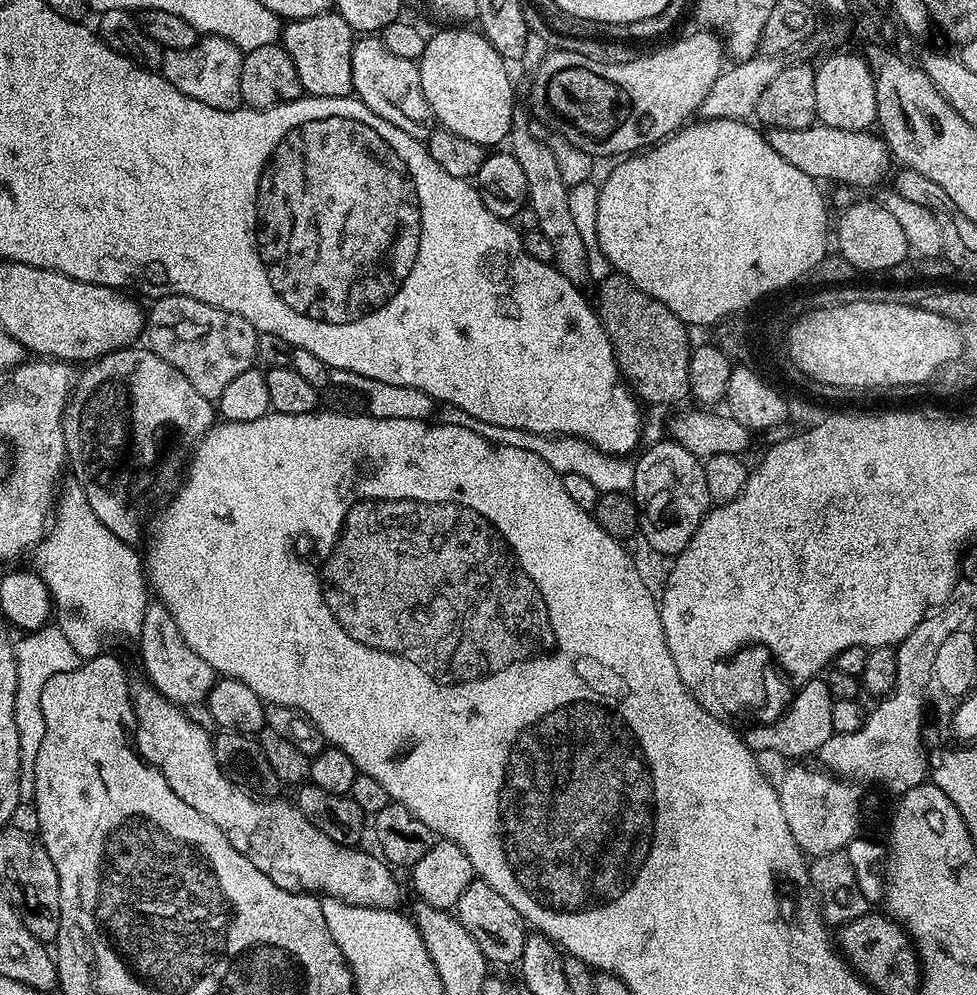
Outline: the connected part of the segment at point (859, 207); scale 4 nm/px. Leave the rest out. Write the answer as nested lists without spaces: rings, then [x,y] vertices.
[[[875,199],[860,200],[852,204],[840,216],[840,225],[835,225],[834,240],[840,243],[838,252],[844,256],[846,262],[856,267],[857,273],[880,272],[886,274],[892,266],[909,257],[905,231],[901,224],[886,210],[877,204]]]

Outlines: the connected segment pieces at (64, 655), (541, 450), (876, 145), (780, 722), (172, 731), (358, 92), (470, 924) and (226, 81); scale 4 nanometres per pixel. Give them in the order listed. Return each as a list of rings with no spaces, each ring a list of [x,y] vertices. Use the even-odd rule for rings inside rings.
[[[49,622],[42,628],[29,631],[21,640],[15,641],[16,650],[16,693],[14,694],[14,718],[20,735],[20,778],[25,789],[34,786],[34,766],[38,758],[38,746],[42,746],[42,738],[46,738],[46,718],[42,718],[42,686],[54,678],[54,674],[62,674],[74,670],[82,662],[78,650],[70,646],[66,634],[55,623]]]
[[[441,403],[436,410],[436,420],[439,424],[458,425],[464,429],[472,429],[479,436],[486,438],[493,444],[515,446],[530,453],[538,454],[555,472],[563,476],[566,473],[579,474],[594,484],[600,493],[628,492],[632,489],[635,463],[627,457],[615,456],[603,452],[583,437],[542,437],[534,432],[510,430],[508,427],[493,426],[480,422],[467,414],[461,407],[453,404]]]
[[[817,122],[802,130],[769,128],[766,139],[771,148],[778,150],[778,154],[782,154],[786,162],[790,162],[790,166],[802,170],[802,174],[806,174],[811,180],[841,180],[852,188],[873,187],[872,189],[885,183],[883,180],[888,172],[890,153],[888,145],[875,131],[842,130]]]
[[[817,678],[806,682],[796,691],[791,704],[777,720],[749,727],[742,739],[756,754],[773,752],[776,756],[808,756],[811,752],[812,755],[819,753],[823,744],[834,734],[830,722],[832,702],[827,679]]]
[[[141,682],[137,688],[135,685],[131,689],[130,699],[132,713],[136,716],[134,725],[136,751],[163,774],[170,790],[174,790],[174,794],[178,794],[178,798],[182,798],[186,806],[194,806],[198,814],[210,818],[210,822],[214,822],[214,826],[218,826],[218,830],[226,834],[230,846],[234,846],[234,850],[250,858],[250,862],[254,862],[254,866],[258,866],[258,870],[262,870],[262,874],[266,874],[270,882],[282,886],[282,890],[287,892],[319,894],[341,904],[352,904],[356,908],[395,909],[399,905],[396,904],[400,900],[400,884],[395,876],[397,873],[379,855],[371,856],[368,852],[360,852],[359,847],[347,848],[326,838],[326,834],[322,834],[322,830],[318,830],[318,826],[314,826],[291,799],[257,798],[253,793],[238,787],[230,778],[226,778],[216,761],[210,732],[208,736],[207,730],[199,728],[184,713],[187,711],[183,707],[170,703],[151,684]]]
[[[364,34],[353,43],[352,91],[355,99],[364,103],[374,114],[378,114],[378,118],[386,118],[386,122],[390,122],[390,126],[398,126],[398,130],[406,130],[406,134],[410,134],[410,138],[426,142],[430,138],[430,134],[438,127],[437,118],[422,90],[419,63],[415,60],[398,58],[398,54],[390,54],[390,50],[386,50],[383,39],[379,35]]]
[[[474,878],[470,886],[466,886],[462,898],[458,898],[454,915],[460,921],[460,925],[470,934],[470,938],[478,942],[485,960],[493,965],[519,965],[523,947],[526,946],[530,932],[526,927],[524,916],[518,914],[518,910],[514,910],[514,906],[510,906],[510,902],[506,902],[506,898],[498,894],[498,890],[494,890],[494,886],[490,886],[482,879]]]
[[[205,35],[197,39],[194,46],[177,52],[165,51],[162,74],[182,90],[190,98],[198,98],[198,102],[206,102],[206,106],[214,106],[218,110],[234,110],[241,107],[240,79],[242,78],[242,62],[244,53],[221,36]]]

